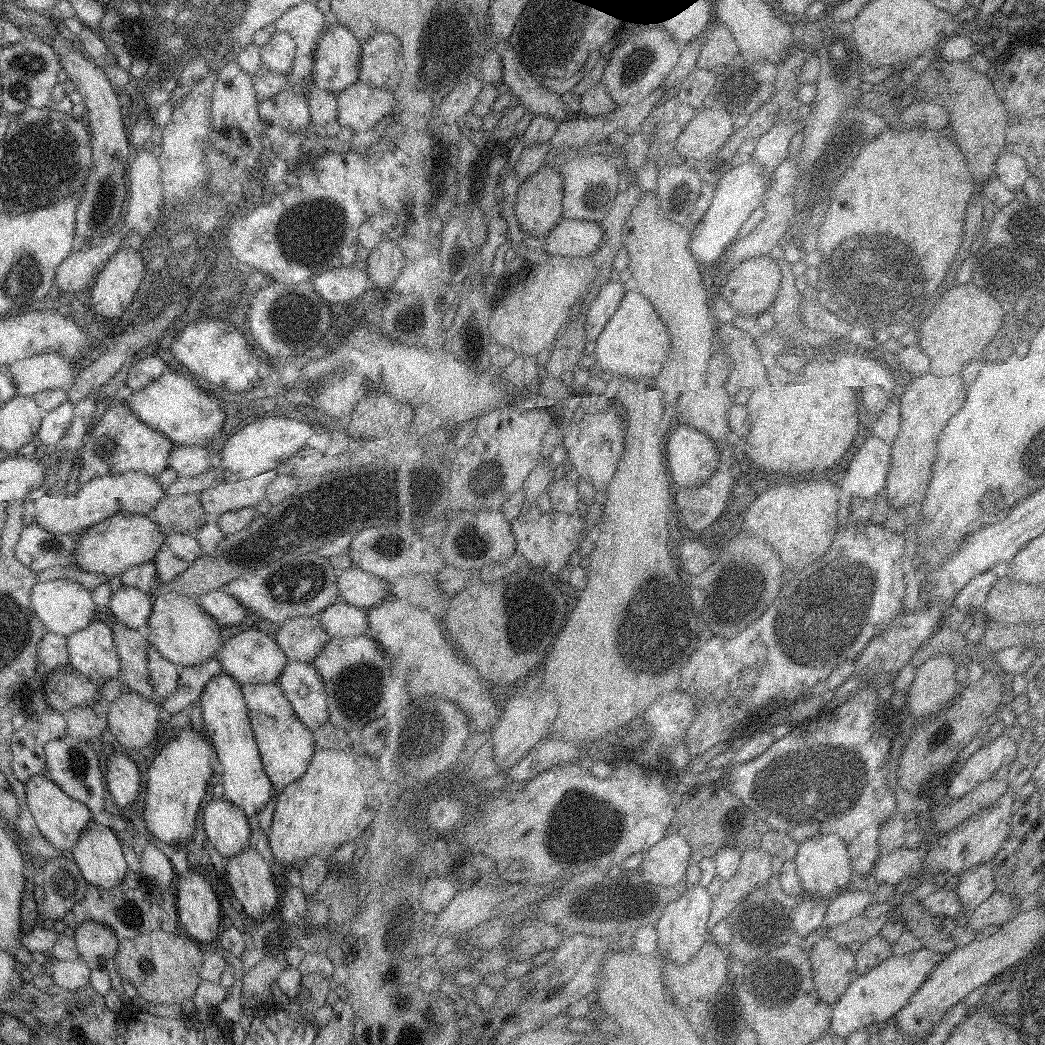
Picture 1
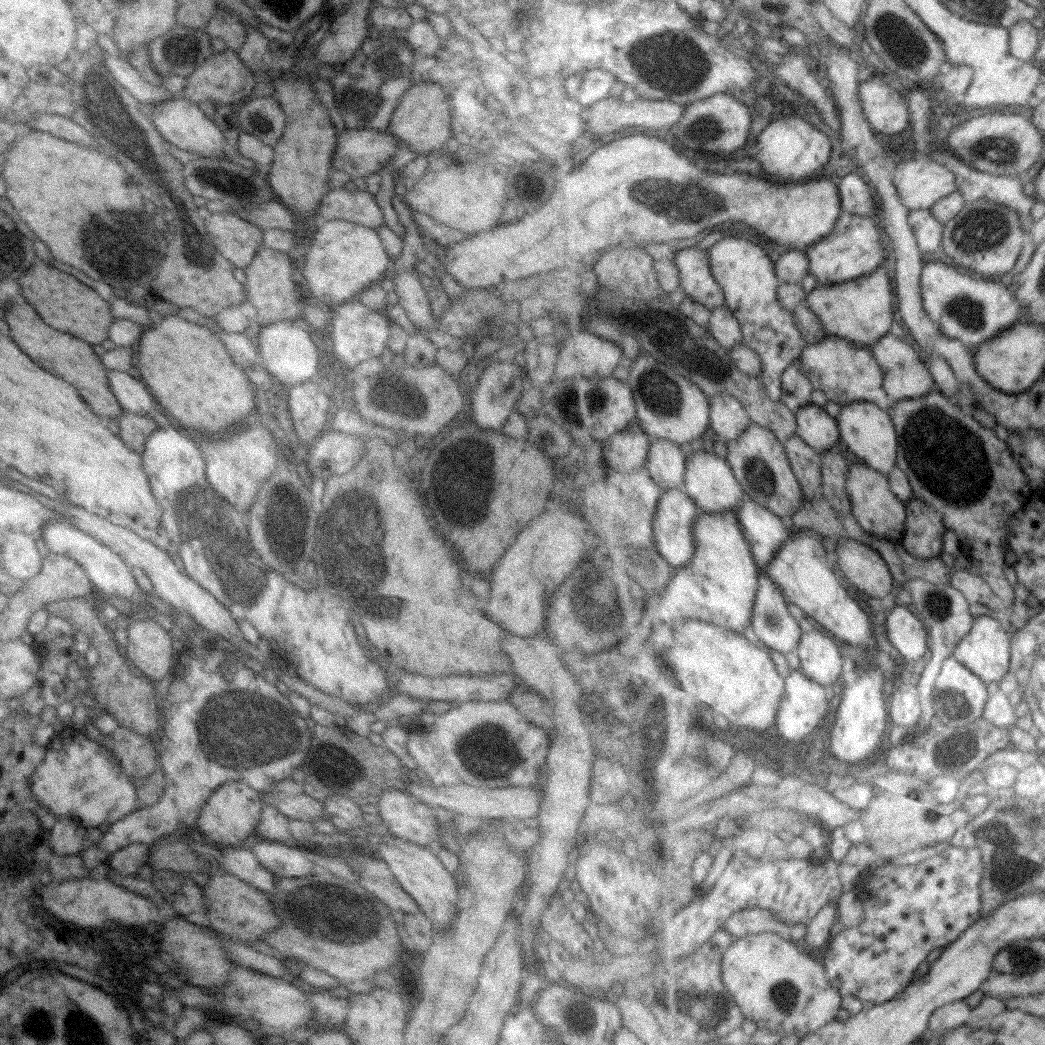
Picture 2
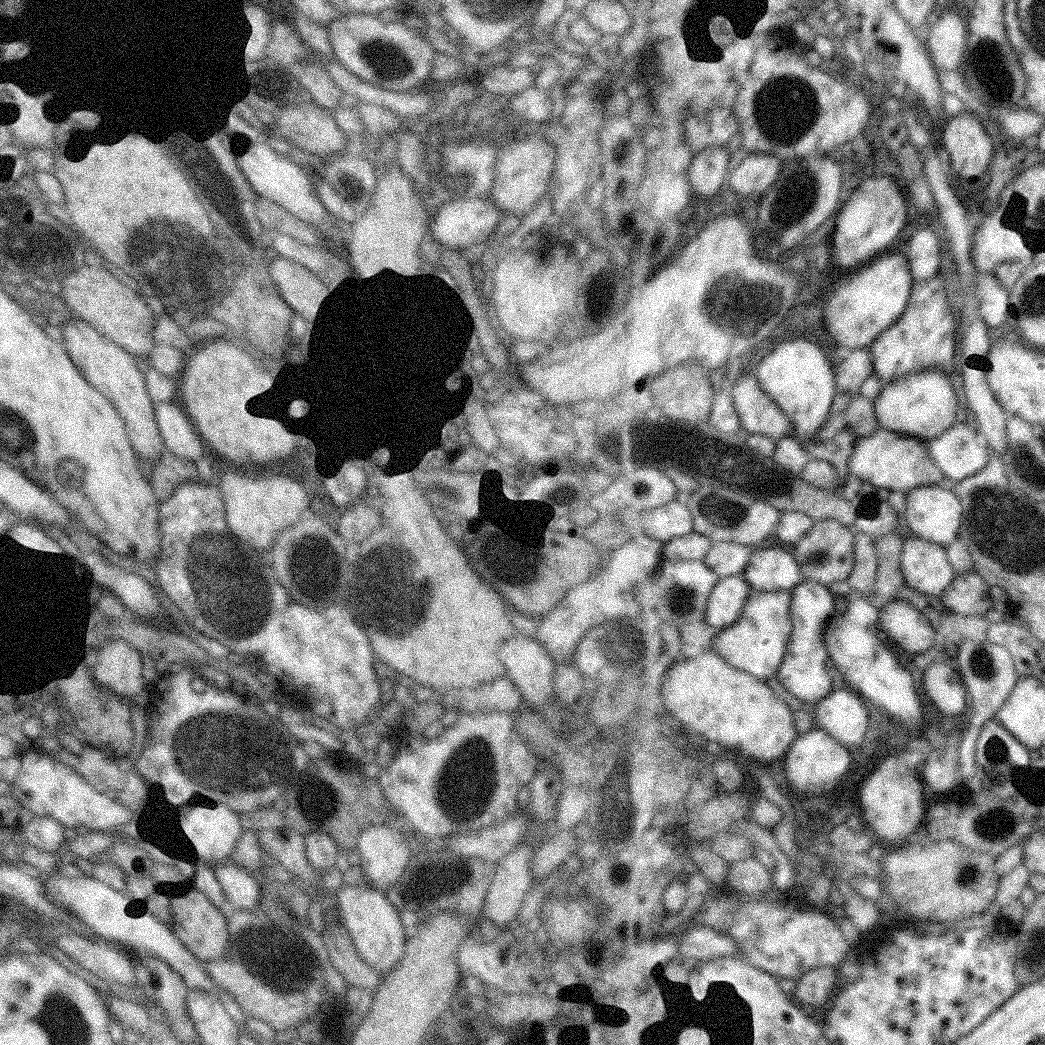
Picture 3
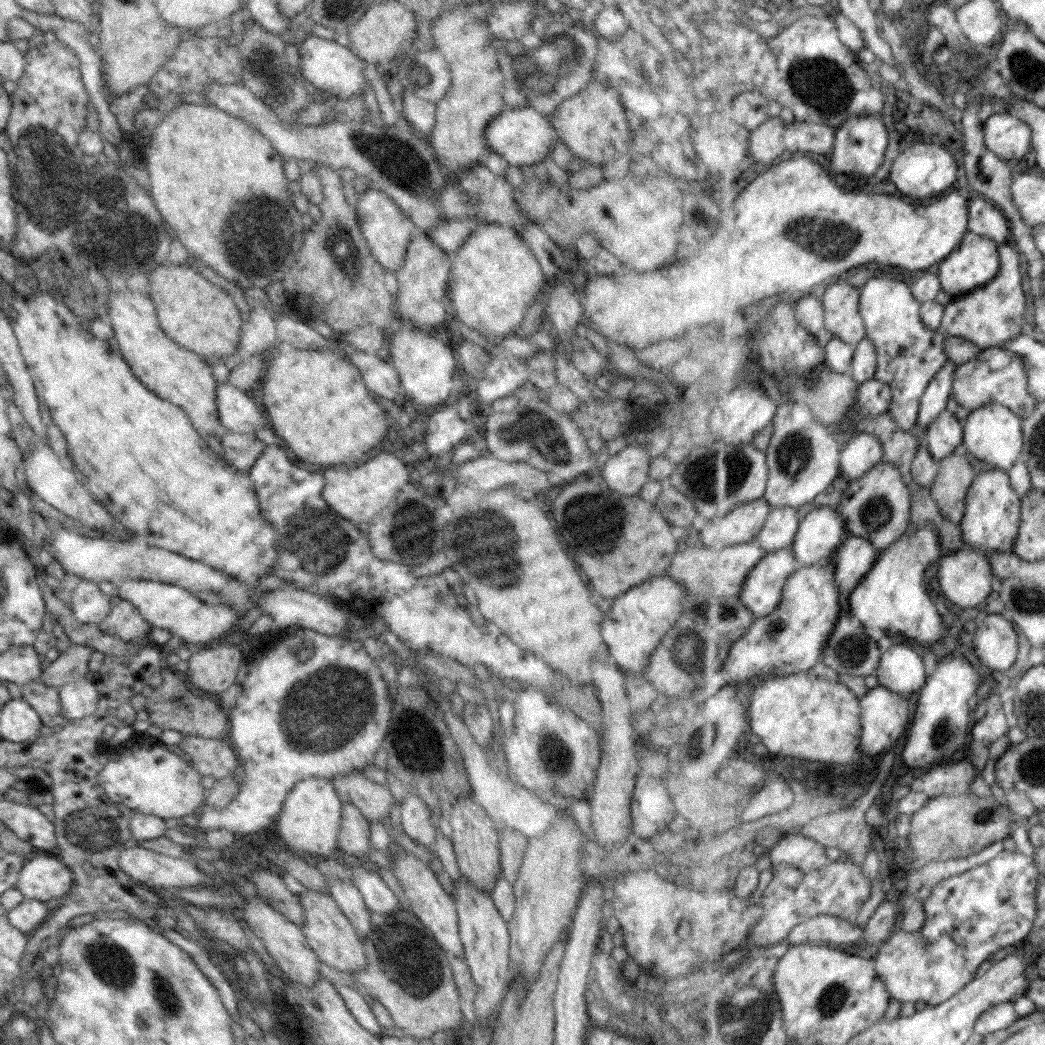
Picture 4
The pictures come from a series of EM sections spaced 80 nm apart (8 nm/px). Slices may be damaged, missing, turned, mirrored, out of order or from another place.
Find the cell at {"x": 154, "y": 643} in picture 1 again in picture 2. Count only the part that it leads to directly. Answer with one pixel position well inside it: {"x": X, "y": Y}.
{"x": 766, "y": 473}

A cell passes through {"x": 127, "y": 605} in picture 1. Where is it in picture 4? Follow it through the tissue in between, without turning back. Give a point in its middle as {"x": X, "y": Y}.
{"x": 947, "y": 434}

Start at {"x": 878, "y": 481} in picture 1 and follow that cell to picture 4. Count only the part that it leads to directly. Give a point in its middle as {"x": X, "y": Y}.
{"x": 236, "y": 413}

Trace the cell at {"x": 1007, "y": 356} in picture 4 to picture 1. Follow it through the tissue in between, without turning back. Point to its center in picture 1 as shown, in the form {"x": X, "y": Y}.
{"x": 125, "y": 540}

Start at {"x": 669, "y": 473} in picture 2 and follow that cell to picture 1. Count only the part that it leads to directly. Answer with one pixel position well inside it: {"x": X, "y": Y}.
{"x": 299, "y": 639}

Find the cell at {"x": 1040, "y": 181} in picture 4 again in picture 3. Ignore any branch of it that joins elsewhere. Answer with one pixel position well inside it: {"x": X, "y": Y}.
{"x": 998, "y": 238}

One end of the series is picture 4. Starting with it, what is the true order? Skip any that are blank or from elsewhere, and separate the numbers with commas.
4, 2, 3, 1

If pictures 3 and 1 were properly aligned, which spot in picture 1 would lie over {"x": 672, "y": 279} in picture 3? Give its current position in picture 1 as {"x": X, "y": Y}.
{"x": 401, "y": 339}

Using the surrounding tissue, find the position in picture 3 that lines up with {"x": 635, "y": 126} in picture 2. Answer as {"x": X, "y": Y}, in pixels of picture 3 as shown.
{"x": 734, "y": 187}

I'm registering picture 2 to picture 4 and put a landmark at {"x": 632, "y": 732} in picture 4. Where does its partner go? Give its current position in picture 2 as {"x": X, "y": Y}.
{"x": 586, "y": 710}

